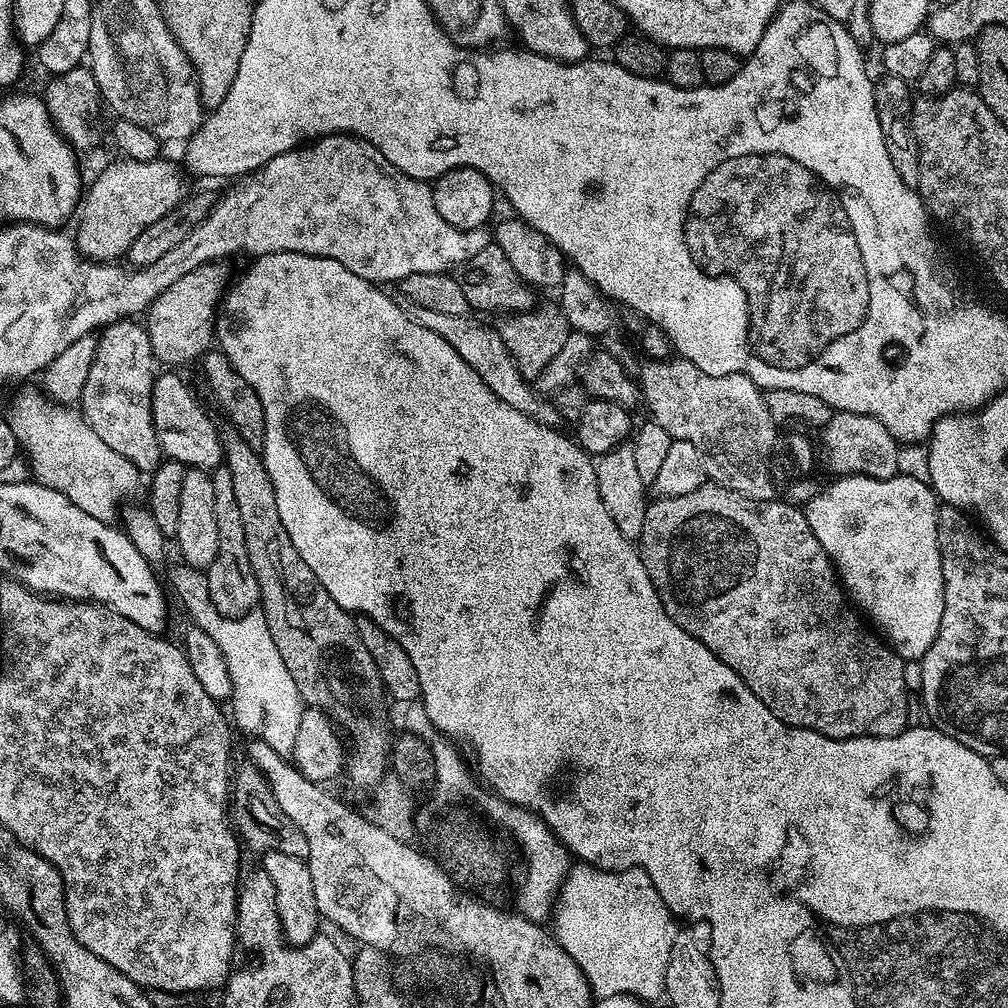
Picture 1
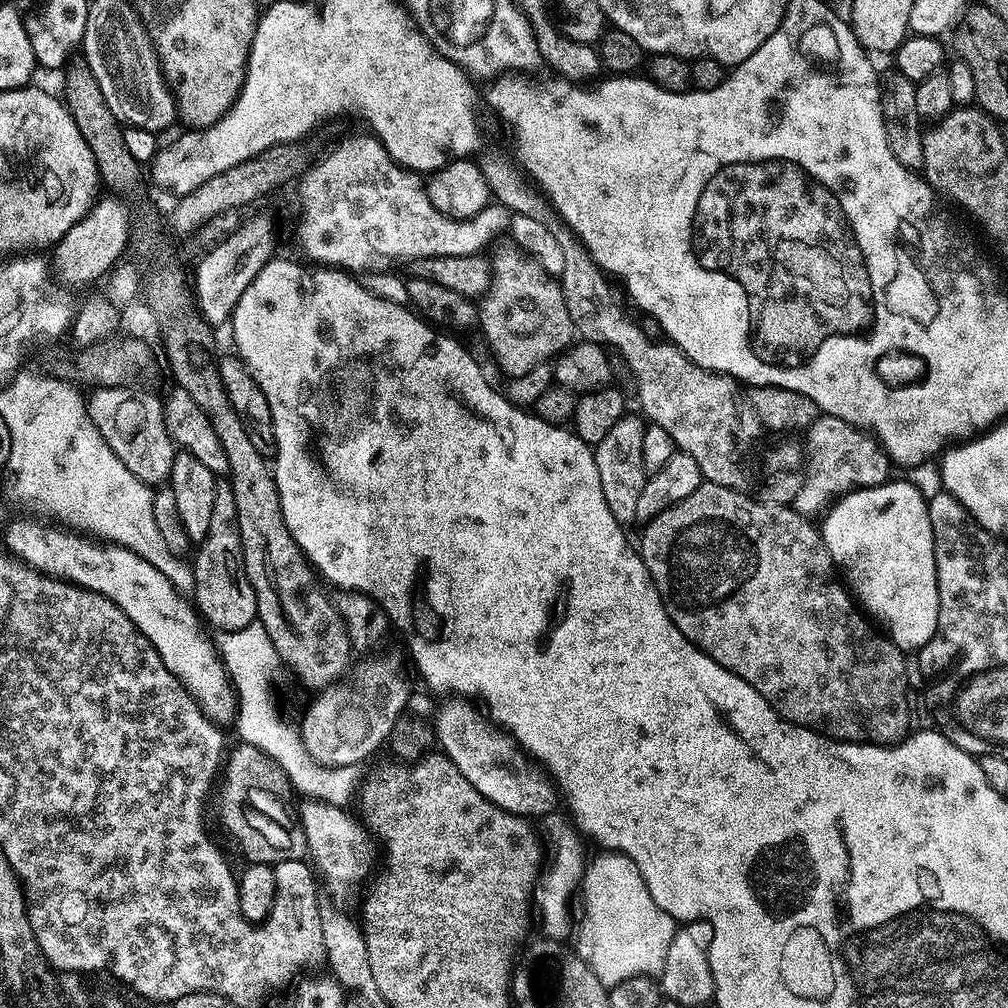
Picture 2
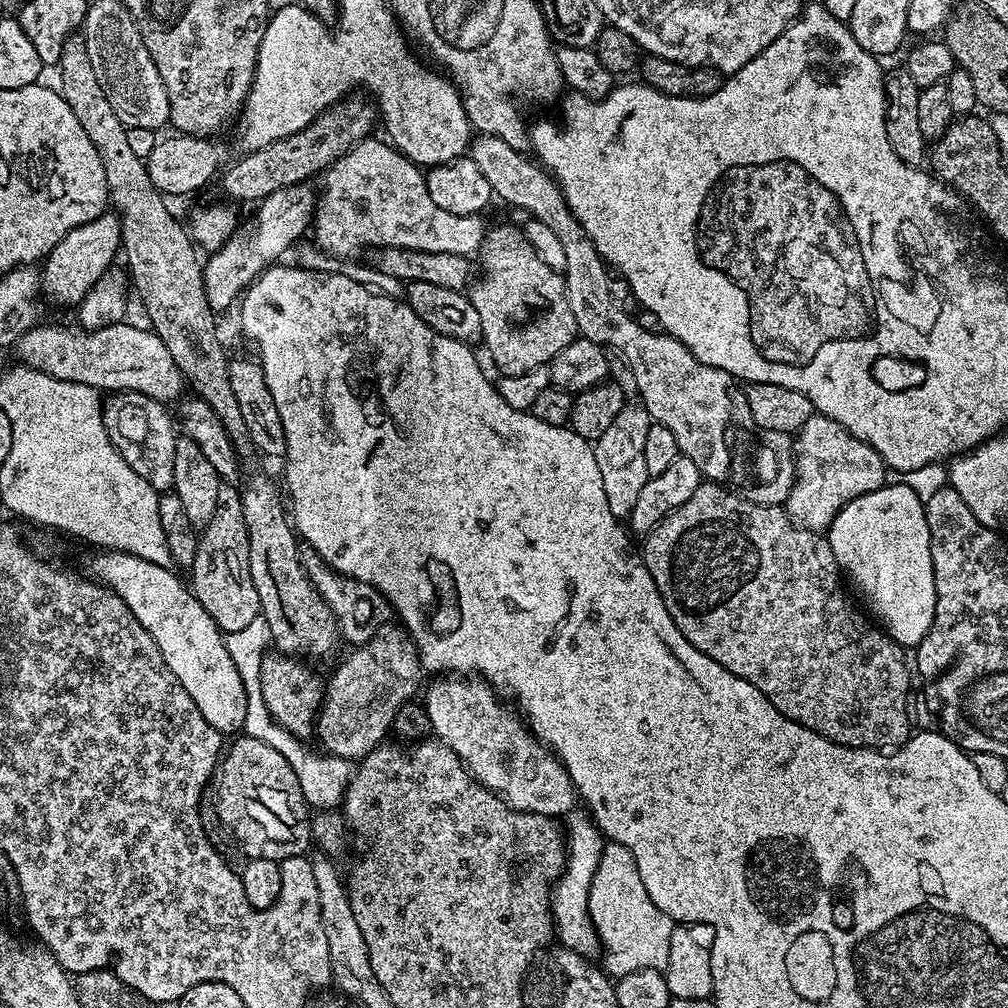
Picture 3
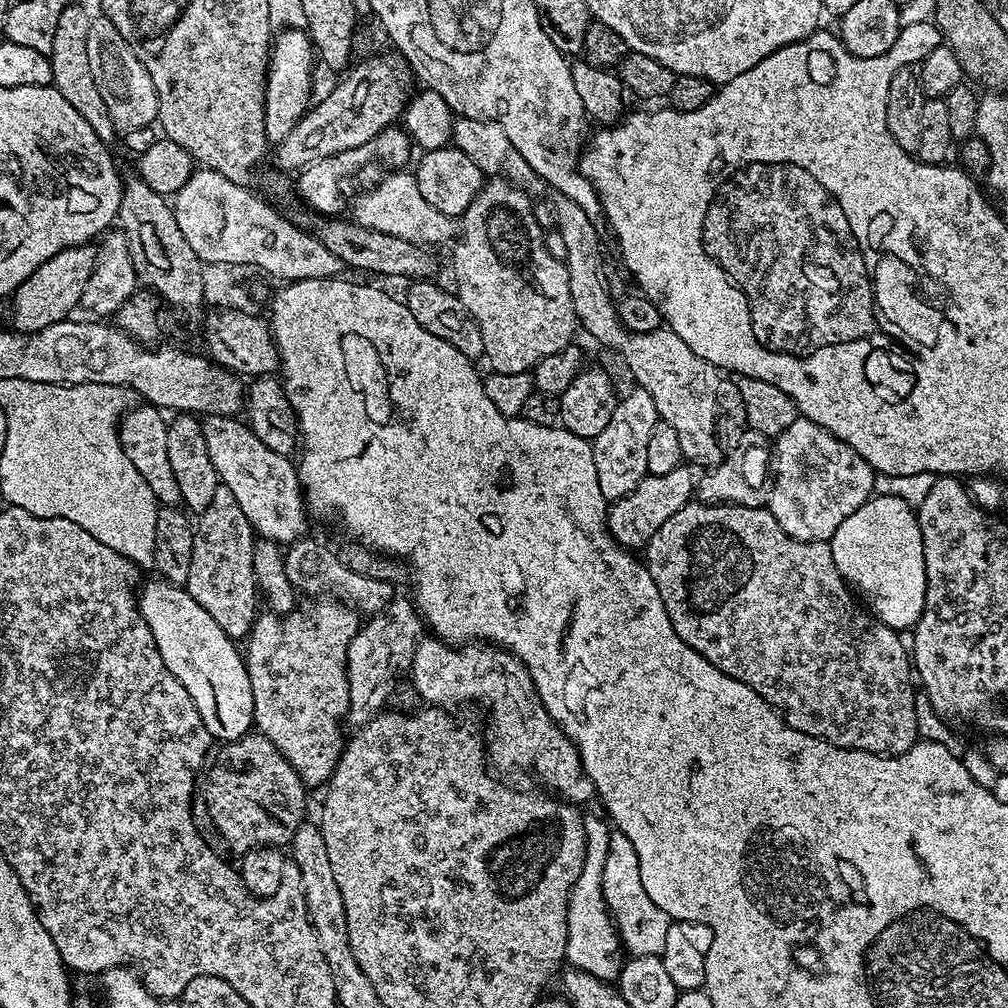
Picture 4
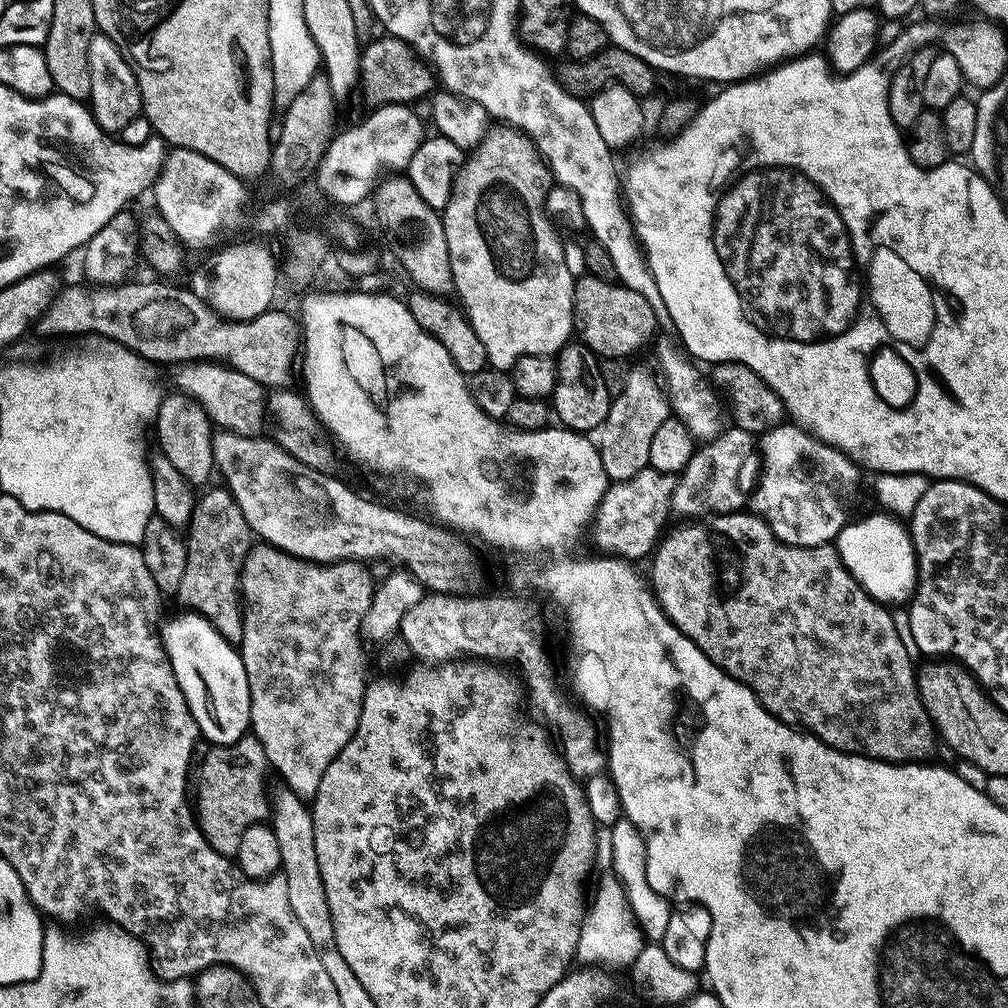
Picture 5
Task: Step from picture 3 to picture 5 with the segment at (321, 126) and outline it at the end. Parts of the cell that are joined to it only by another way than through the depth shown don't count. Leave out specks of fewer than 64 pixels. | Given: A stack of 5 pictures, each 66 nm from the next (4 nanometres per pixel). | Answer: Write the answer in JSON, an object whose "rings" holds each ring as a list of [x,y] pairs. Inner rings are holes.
{"rings":[[[380,34],[377,40],[374,39],[369,39],[360,53],[358,93],[369,104],[369,109],[382,108],[387,104],[412,106],[417,103],[415,100],[422,99],[424,95],[427,97],[433,91],[429,65],[420,59],[409,44],[402,42],[397,36],[387,34]]]}

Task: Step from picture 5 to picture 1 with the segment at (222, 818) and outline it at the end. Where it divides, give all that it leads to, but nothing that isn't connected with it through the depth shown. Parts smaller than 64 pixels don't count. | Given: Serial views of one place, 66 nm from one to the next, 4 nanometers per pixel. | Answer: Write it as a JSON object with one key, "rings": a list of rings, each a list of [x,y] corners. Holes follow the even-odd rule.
{"rings":[[[245,766],[237,776],[235,773],[230,788],[230,816],[239,839],[245,845],[248,843],[257,854],[281,852],[307,861],[310,846],[306,846],[306,834],[302,834],[302,830],[298,830],[298,826],[294,826],[294,822],[282,814],[278,802],[274,802],[274,794],[268,789],[264,773],[257,768]]]}

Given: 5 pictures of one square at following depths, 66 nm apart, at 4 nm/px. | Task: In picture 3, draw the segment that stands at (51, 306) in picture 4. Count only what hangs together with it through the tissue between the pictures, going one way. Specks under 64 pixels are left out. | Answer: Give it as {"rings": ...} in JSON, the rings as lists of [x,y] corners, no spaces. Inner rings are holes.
{"rings":[[[105,214],[70,230],[66,238],[62,238],[58,246],[54,246],[54,250],[48,253],[42,264],[42,284],[45,289],[52,288],[54,303],[79,306],[83,302],[90,288],[113,267],[112,259],[118,256],[122,248],[120,232],[119,216]]]}

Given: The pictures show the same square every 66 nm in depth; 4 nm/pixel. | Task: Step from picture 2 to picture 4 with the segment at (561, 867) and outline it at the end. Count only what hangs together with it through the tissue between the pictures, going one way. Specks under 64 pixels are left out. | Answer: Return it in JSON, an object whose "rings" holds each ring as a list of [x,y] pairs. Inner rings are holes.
{"rings":[[[585,813],[583,817],[584,836],[587,838],[586,858],[583,860],[582,874],[578,876],[568,899],[565,961],[575,971],[590,973],[592,977],[612,982],[620,975],[622,962],[618,950],[621,952],[622,945],[615,921],[603,900],[603,893],[598,891],[612,830],[602,816],[600,818],[594,814]]]}

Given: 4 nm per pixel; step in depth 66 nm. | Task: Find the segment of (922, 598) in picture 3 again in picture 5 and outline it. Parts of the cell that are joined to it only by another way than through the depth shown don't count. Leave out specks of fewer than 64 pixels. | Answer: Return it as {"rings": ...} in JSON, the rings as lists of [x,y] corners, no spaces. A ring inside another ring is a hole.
{"rings":[[[884,510],[855,520],[845,524],[834,541],[835,550],[848,573],[885,606],[911,601],[916,590],[916,551],[911,531],[905,525],[903,528],[896,516]]]}

